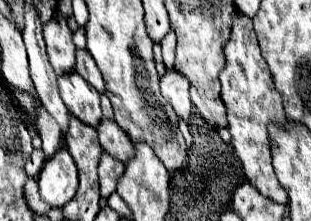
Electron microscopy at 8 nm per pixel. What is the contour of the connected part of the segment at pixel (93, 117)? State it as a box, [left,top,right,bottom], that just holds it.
[57,73,103,127]

